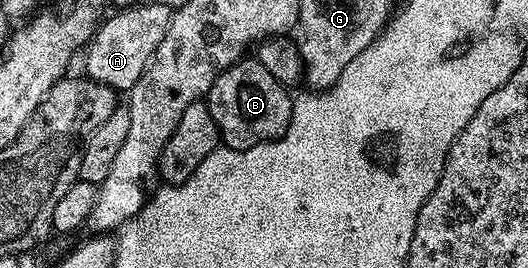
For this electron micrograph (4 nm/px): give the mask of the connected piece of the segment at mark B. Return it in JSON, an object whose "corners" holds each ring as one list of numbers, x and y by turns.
{"corners":[[244,57,216,77,207,90,205,102,209,113,213,113,222,146,244,151,260,141,282,137,291,120,293,95,265,65,253,57]]}

